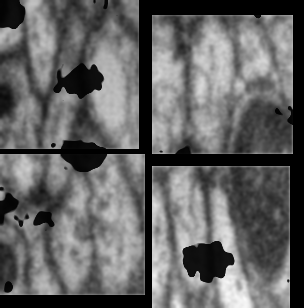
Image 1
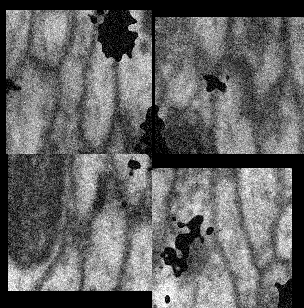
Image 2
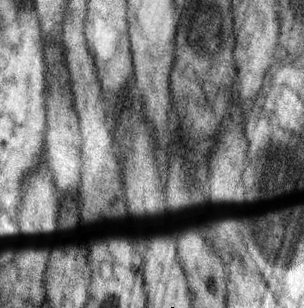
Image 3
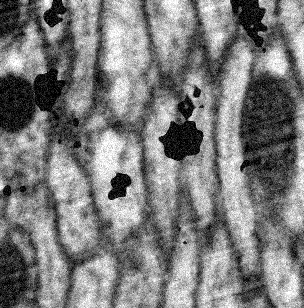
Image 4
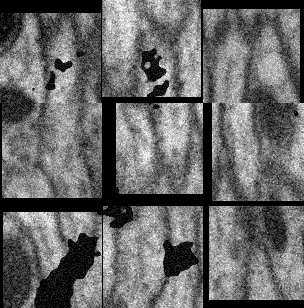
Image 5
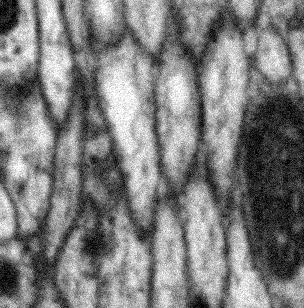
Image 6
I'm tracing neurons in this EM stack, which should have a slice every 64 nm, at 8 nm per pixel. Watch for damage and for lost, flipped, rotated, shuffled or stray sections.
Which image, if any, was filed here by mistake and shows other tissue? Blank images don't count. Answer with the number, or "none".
none

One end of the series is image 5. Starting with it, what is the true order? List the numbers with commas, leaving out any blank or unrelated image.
5, 4, 1, 6, 2, 3

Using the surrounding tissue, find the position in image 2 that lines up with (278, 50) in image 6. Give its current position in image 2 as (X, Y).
(180, 67)

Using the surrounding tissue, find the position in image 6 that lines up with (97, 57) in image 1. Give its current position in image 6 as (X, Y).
(111, 62)

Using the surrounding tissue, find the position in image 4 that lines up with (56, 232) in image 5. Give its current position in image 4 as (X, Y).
(54, 226)

